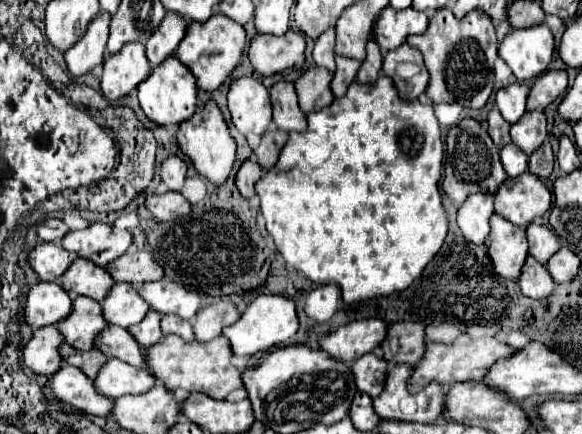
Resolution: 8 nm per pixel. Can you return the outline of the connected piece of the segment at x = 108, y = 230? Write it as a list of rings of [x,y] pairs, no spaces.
[[[94,222],[84,230],[68,232],[62,238],[62,246],[64,250],[94,262],[96,266],[104,266],[122,256],[132,246],[132,234],[110,224]]]

